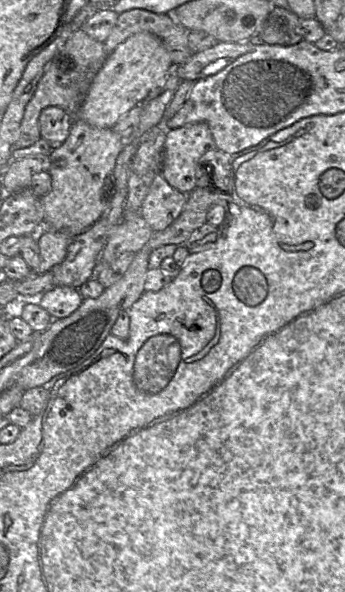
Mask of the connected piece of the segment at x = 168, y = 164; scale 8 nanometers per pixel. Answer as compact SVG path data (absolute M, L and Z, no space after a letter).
M205 122L167 130L161 174L173 188L189 194L196 187L200 158L214 149L215 141Z

